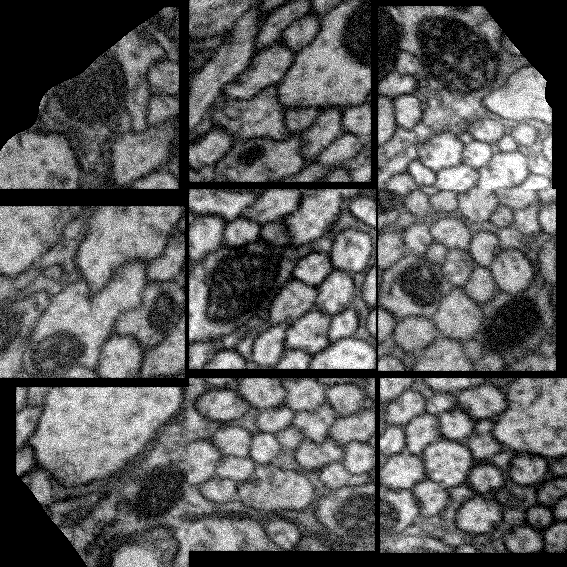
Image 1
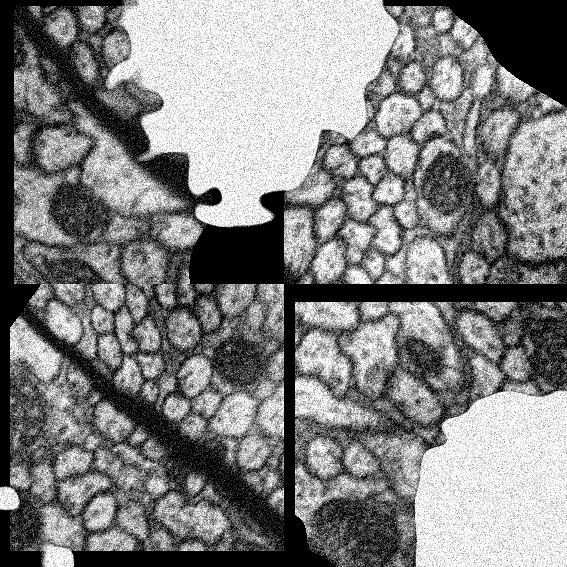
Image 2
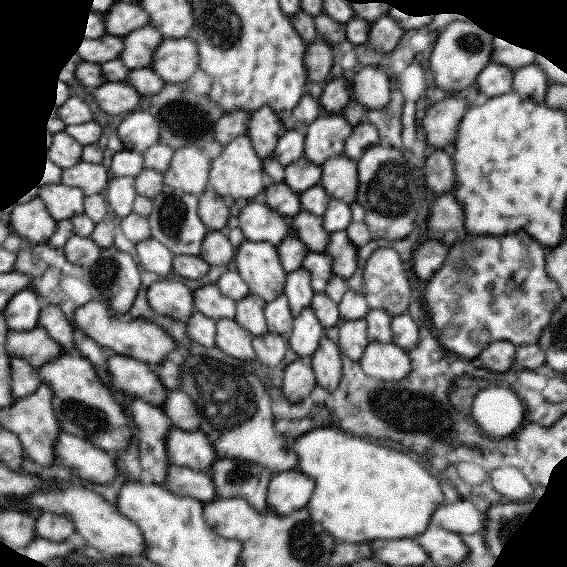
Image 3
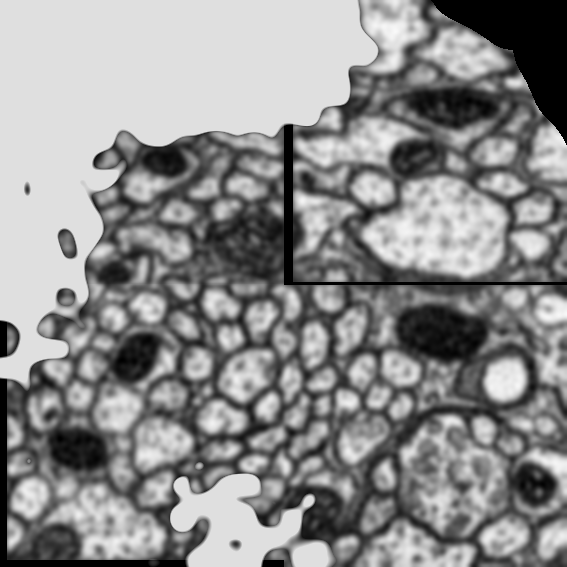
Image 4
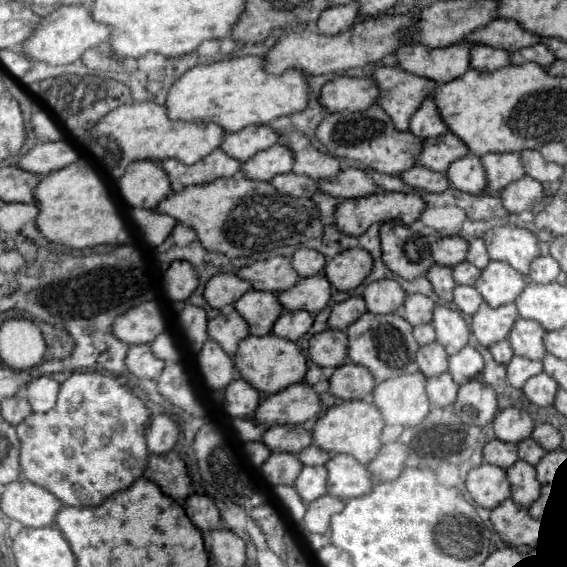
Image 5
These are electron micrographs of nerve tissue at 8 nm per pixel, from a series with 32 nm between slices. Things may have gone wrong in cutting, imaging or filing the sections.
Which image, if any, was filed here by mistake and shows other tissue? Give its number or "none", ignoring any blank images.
none

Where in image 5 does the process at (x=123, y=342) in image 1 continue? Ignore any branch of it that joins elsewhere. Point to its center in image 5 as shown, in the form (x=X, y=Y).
(x=144, y=186)

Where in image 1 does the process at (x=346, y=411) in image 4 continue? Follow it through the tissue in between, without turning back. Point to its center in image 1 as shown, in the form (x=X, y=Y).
(x=266, y=448)

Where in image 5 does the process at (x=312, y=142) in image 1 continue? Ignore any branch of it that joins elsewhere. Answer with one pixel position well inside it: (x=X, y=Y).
(x=438, y=154)

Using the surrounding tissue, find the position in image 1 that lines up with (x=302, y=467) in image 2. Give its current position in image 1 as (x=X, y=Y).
(x=161, y=53)

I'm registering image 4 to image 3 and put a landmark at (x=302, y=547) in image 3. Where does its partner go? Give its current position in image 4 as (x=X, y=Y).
(x=414, y=154)

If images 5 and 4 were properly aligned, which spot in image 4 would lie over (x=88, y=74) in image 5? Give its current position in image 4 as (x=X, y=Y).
(x=429, y=89)

